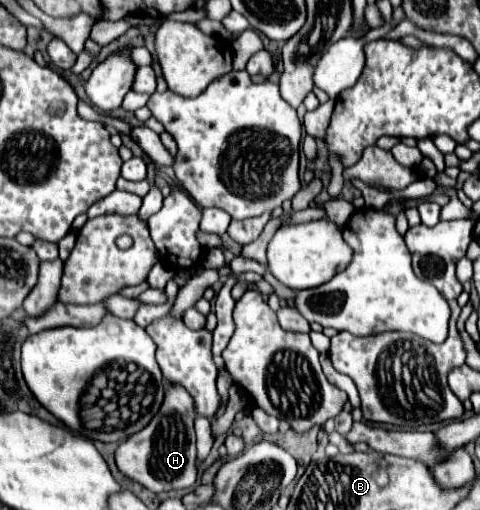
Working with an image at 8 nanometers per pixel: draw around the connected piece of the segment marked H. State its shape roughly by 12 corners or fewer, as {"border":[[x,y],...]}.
{"border":[[194,399],[162,409],[116,449],[118,469],[154,493],[196,481]]}

